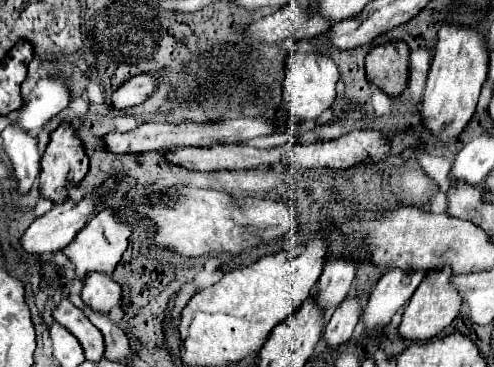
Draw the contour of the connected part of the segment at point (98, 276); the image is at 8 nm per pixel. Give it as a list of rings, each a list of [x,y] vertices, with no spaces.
[[[93,271],[93,275],[83,279],[81,297],[95,311],[109,313],[111,307],[119,305],[121,301],[121,287],[109,275]]]

